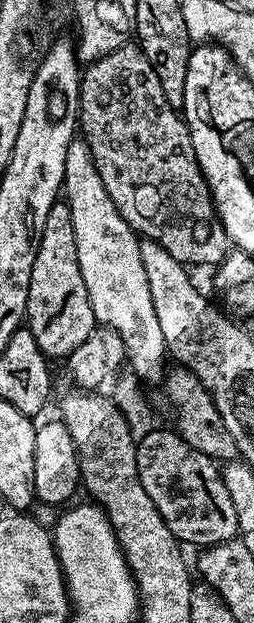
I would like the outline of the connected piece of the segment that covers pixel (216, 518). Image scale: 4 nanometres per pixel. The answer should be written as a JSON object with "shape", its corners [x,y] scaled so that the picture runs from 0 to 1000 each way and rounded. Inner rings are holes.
{"shape":[[[610,689],[539,713],[535,753],[551,759],[551,778],[567,778],[583,798],[598,798],[598,811],[630,817],[630,830],[646,830],[661,849],[677,849],[677,856],[705,868],[732,875],[783,872],[783,880],[807,881],[933,860],[929,811],[913,811],[913,798],[898,798],[898,785],[882,778],[862,745],[846,738],[756,721],[756,714],[740,714],[740,708],[724,708],[685,689]]]}

